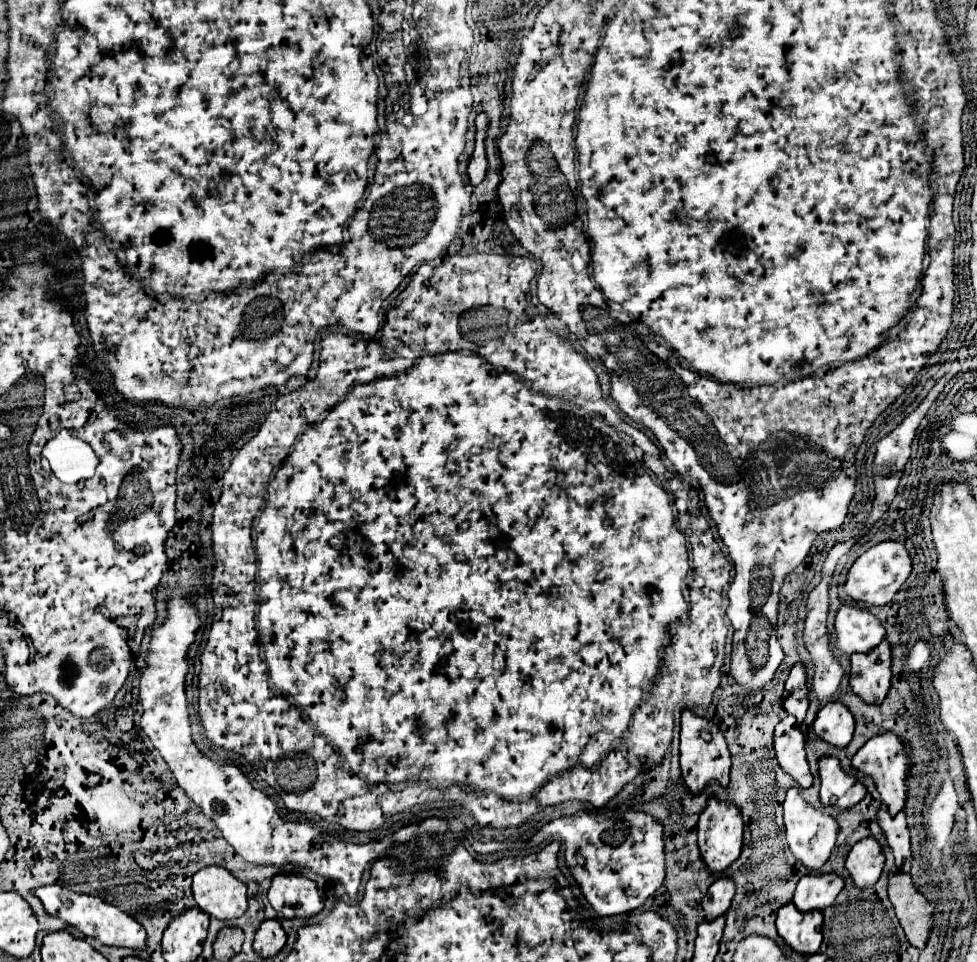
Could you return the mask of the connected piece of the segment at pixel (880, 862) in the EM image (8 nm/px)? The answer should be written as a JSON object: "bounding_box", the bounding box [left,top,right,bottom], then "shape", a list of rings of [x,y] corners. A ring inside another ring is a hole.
{"bounding_box":[845,835,885,889],"shape":[[[873,835],[857,841],[845,861],[845,867],[851,879],[861,889],[873,887],[873,883],[877,883],[877,879],[881,877],[883,865],[885,865],[885,853]]]}

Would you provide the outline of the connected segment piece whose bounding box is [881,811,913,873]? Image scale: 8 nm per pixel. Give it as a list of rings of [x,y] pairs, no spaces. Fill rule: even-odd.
[[[901,811],[897,815],[889,813],[889,817],[887,815],[881,817],[881,827],[885,829],[887,841],[893,849],[897,869],[909,873],[913,859],[911,859],[911,841],[909,841],[909,827],[907,827],[905,811]]]

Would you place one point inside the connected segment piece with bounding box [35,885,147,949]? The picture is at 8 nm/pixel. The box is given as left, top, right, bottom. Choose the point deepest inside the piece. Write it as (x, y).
(91, 915)

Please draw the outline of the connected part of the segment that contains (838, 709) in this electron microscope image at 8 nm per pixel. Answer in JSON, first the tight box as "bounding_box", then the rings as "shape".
{"bounding_box":[813,701,855,747],"shape":[[[829,701],[819,709],[813,729],[829,745],[847,747],[855,729],[853,715],[841,705],[841,701]]]}

